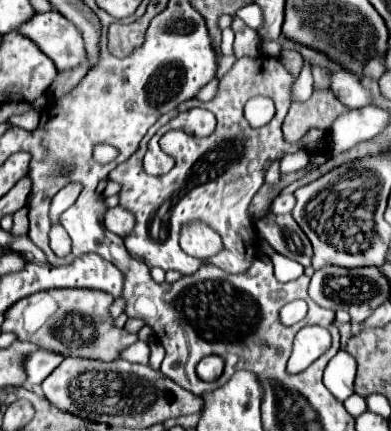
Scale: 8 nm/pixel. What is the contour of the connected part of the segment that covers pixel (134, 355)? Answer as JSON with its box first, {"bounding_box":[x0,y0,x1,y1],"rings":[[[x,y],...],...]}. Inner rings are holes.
{"bounding_box":[119,341,149,365],"rings":[[[137,341],[131,347],[123,349],[119,353],[119,359],[125,359],[129,363],[143,363],[143,365],[147,365],[149,363],[149,345],[145,341]]]}

